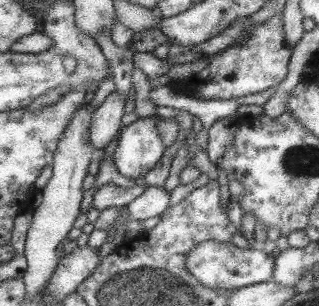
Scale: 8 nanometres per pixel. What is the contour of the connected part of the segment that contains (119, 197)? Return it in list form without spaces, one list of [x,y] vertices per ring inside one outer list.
[[[104,184],[93,193],[91,207],[101,213],[108,208],[124,207],[145,192],[145,188],[146,185],[123,188],[115,184]]]

